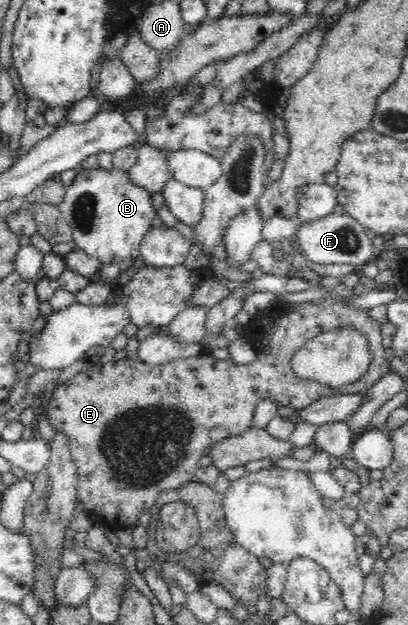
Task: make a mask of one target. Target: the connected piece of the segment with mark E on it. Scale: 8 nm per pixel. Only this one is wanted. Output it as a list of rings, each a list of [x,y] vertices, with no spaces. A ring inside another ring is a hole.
[[[329,296],[318,302],[304,301],[303,303],[292,303],[296,305],[294,311],[288,311],[287,305],[279,306],[278,308],[273,308],[268,306],[262,313],[255,315],[253,320],[259,320],[260,324],[270,327],[271,322],[274,323],[273,330],[270,332],[270,341],[266,338],[266,346],[256,347],[257,348],[257,358],[251,364],[236,364],[230,360],[220,360],[214,358],[207,352],[202,352],[196,357],[188,357],[184,359],[174,359],[171,362],[160,364],[160,365],[150,365],[147,364],[142,358],[134,361],[131,358],[123,358],[119,360],[111,360],[107,363],[100,364],[96,363],[91,368],[86,371],[77,373],[72,376],[69,380],[64,383],[57,385],[53,391],[52,396],[47,405],[47,413],[49,417],[49,423],[58,430],[62,430],[68,438],[68,448],[70,448],[70,455],[74,460],[77,469],[77,500],[79,505],[84,507],[86,514],[88,514],[89,519],[94,525],[100,525],[102,527],[109,527],[112,530],[121,530],[127,528],[134,528],[136,525],[140,525],[140,515],[144,511],[152,509],[155,505],[155,501],[161,491],[169,489],[178,489],[180,486],[186,485],[188,482],[195,481],[194,475],[197,471],[198,461],[201,457],[208,456],[210,454],[210,449],[214,447],[214,444],[218,443],[229,437],[234,437],[235,435],[241,434],[250,427],[250,423],[254,421],[254,408],[260,399],[270,399],[274,404],[294,408],[295,410],[302,409],[307,405],[313,404],[314,401],[320,399],[321,397],[333,396],[334,394],[365,394],[378,380],[382,379],[384,375],[388,374],[390,370],[390,360],[386,359],[386,351],[384,350],[387,341],[380,334],[380,323],[373,321],[369,315],[368,310],[364,308],[352,308],[351,305],[346,305],[343,298],[340,296]],[[354,326],[362,335],[368,338],[368,344],[373,354],[373,360],[371,361],[369,370],[354,383],[348,385],[342,385],[338,387],[336,391],[333,389],[328,389],[315,381],[310,381],[309,379],[300,379],[294,372],[291,366],[291,357],[312,337],[316,337],[319,333],[324,333],[324,331],[330,331],[334,327],[346,327]]]

